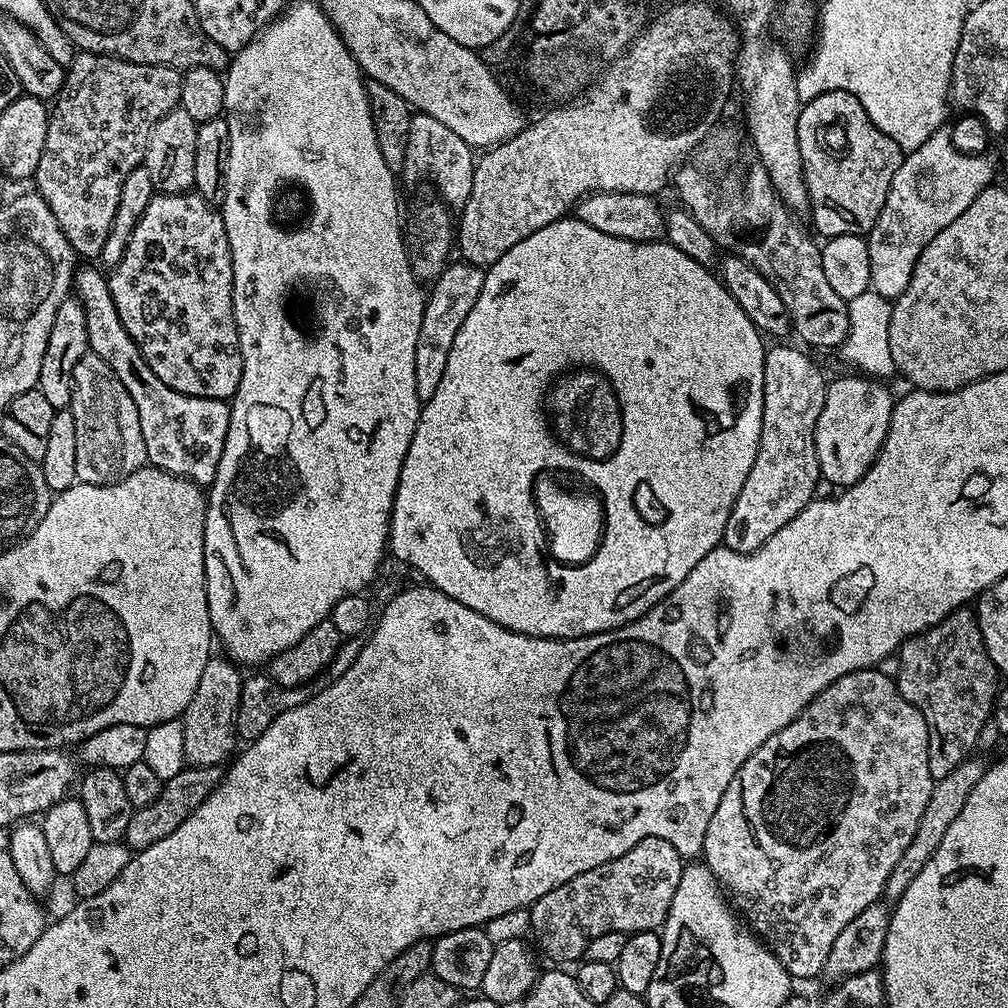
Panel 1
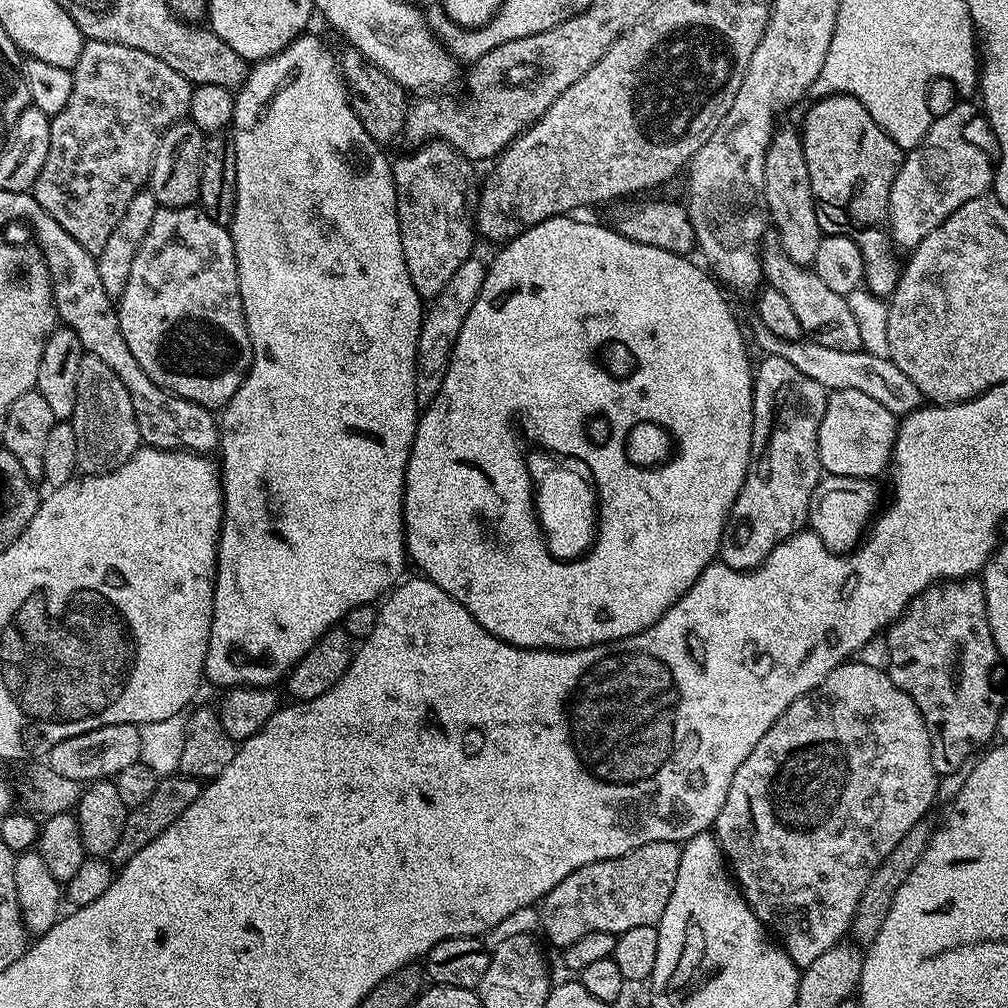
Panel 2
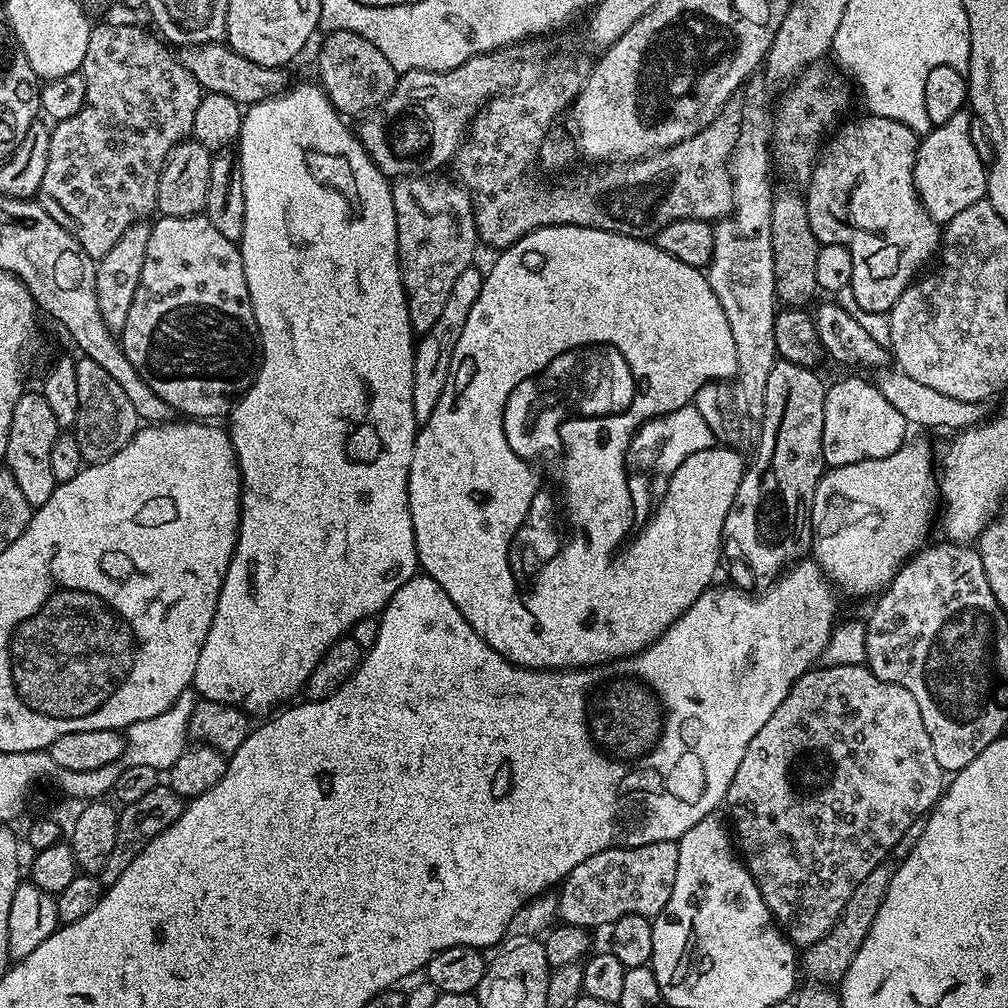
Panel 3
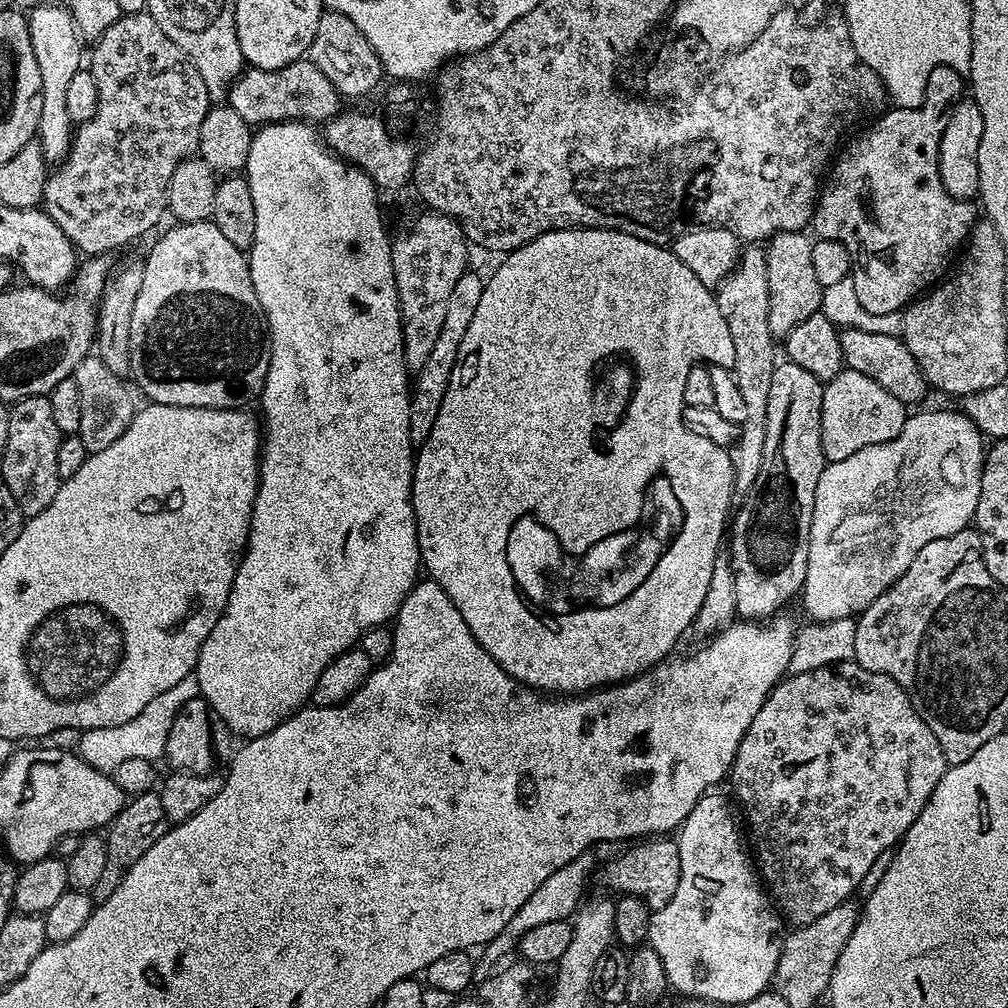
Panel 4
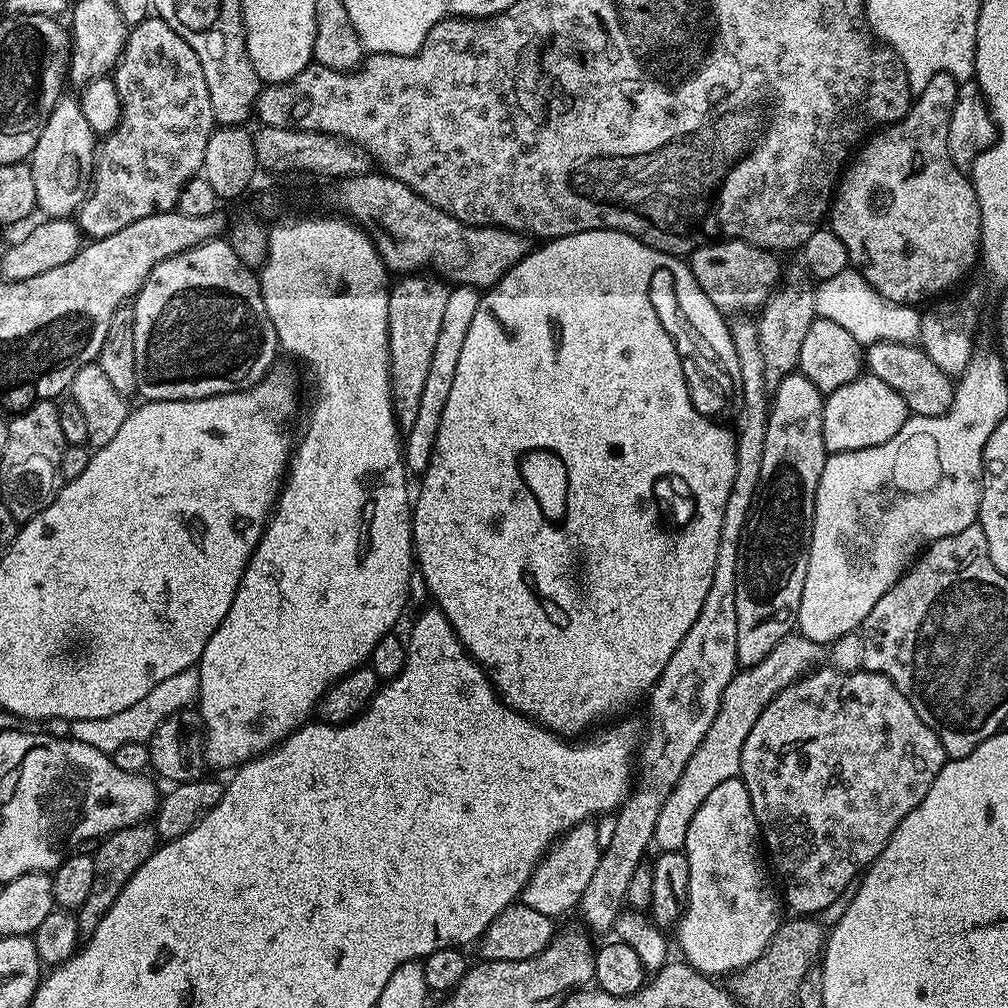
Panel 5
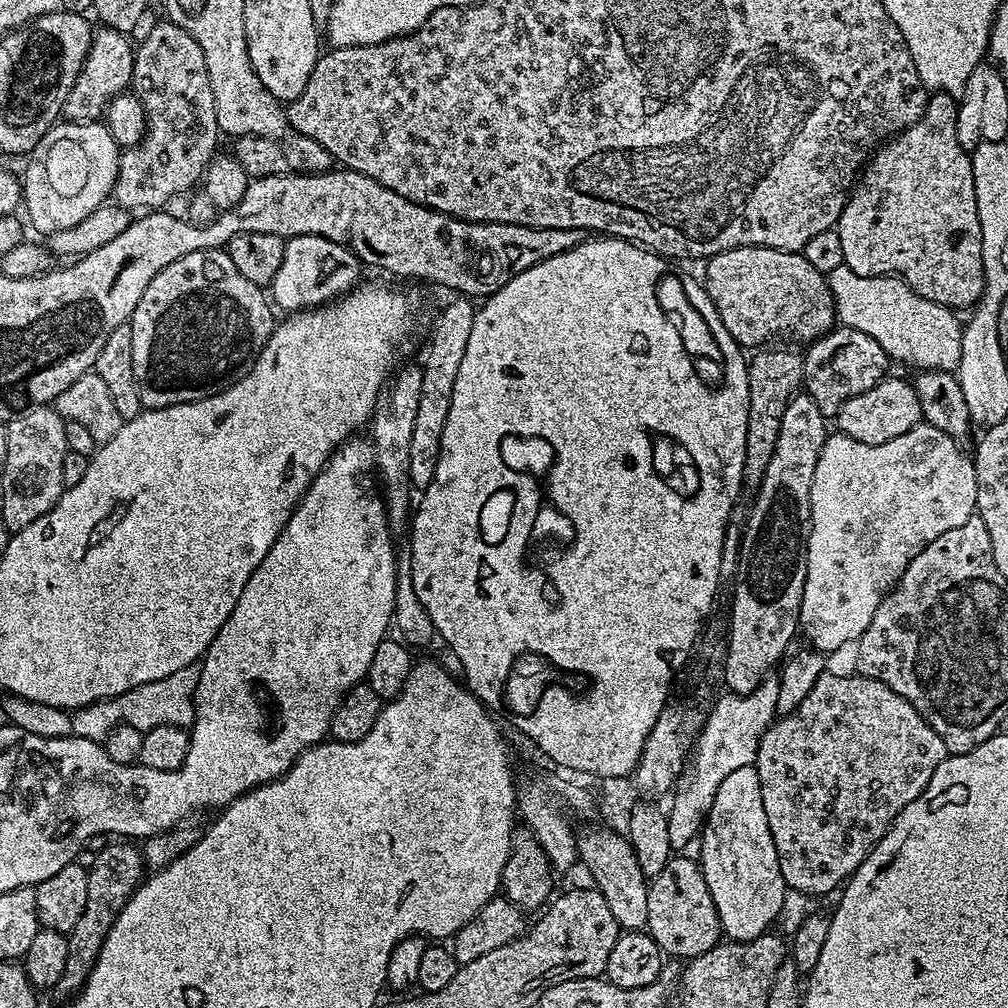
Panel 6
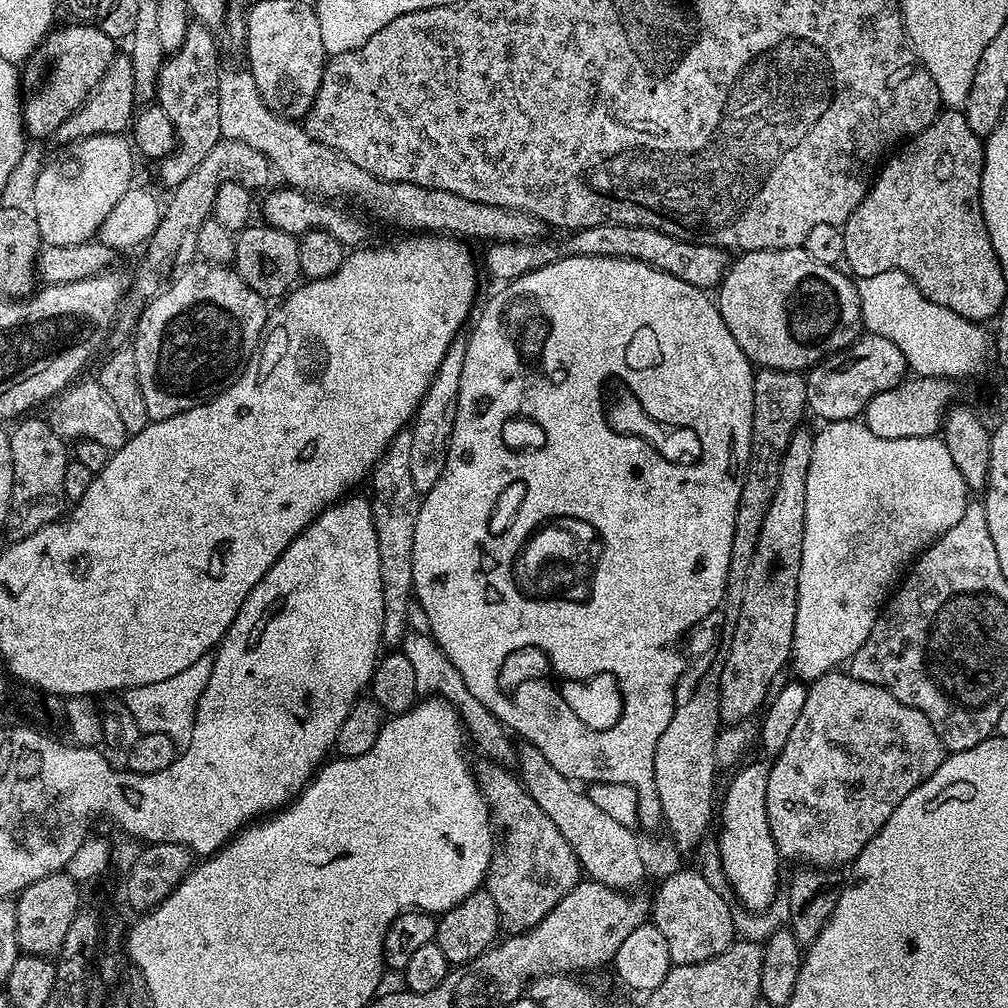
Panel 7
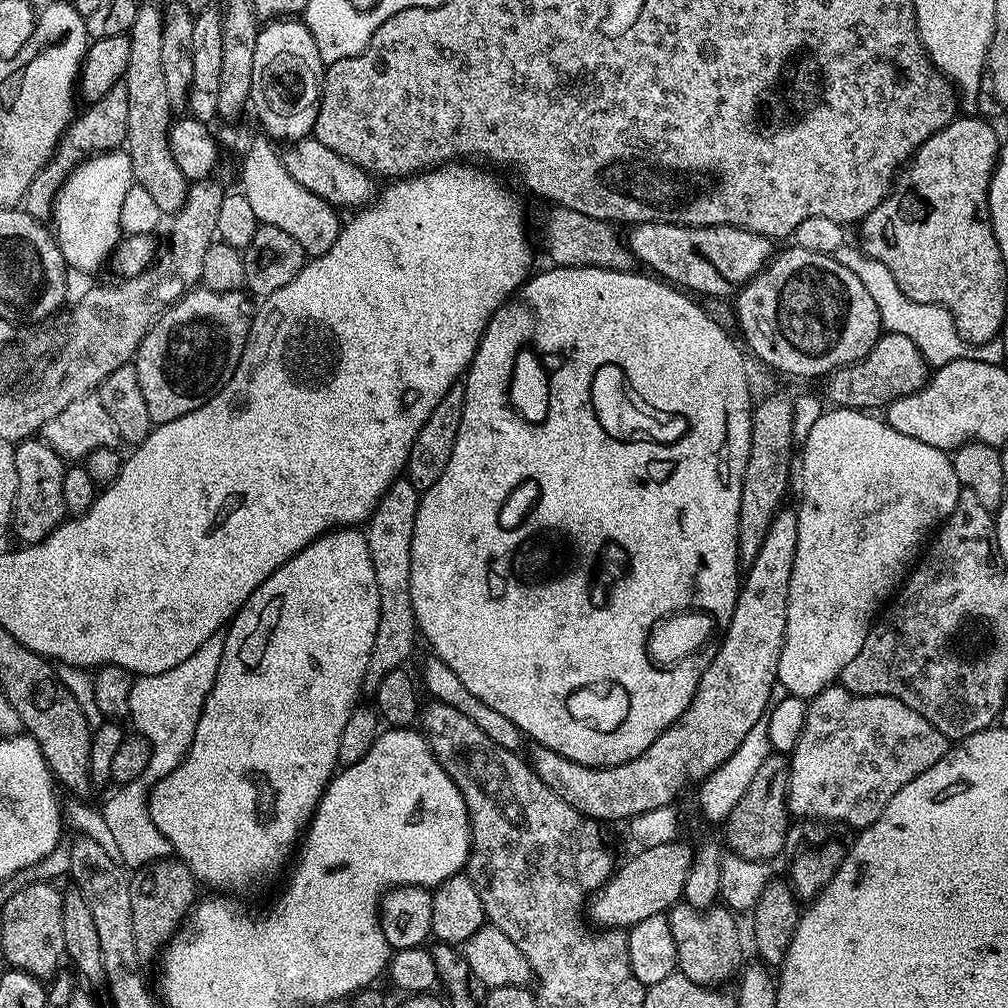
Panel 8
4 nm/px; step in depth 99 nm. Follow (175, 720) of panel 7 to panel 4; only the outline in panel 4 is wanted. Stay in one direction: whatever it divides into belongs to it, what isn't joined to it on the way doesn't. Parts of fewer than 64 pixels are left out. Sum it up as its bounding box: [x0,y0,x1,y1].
[79,675,200,774]

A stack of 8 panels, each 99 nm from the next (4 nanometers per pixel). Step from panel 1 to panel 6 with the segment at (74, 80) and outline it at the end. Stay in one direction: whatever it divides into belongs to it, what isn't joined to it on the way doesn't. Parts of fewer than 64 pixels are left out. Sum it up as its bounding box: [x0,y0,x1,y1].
[112,22,222,210]

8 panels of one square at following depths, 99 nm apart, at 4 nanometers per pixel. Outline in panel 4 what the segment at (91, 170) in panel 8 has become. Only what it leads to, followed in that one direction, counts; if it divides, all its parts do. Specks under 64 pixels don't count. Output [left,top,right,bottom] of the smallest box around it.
[27,3,82,162]

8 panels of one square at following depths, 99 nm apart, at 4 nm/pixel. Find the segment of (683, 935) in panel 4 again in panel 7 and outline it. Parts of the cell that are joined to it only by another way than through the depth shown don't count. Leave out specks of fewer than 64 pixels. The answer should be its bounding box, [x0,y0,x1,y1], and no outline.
[718,760,782,914]

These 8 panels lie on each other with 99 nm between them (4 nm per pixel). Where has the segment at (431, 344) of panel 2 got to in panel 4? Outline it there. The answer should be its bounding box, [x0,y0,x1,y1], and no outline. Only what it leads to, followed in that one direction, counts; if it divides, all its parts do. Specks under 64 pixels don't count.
[410,270,485,445]

